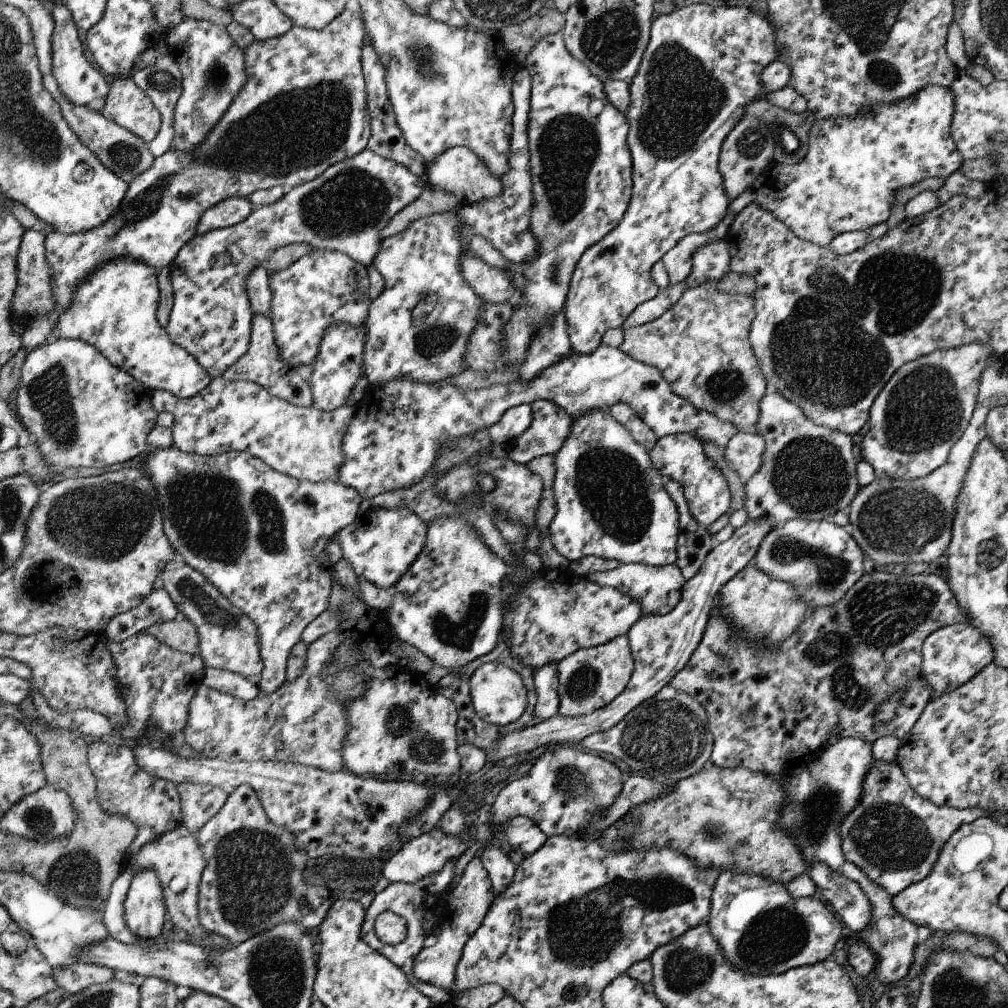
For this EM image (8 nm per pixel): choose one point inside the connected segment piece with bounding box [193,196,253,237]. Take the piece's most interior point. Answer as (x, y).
(232, 210)

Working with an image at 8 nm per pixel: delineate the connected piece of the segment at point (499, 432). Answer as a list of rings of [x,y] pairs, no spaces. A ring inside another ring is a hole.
[[[529,404],[515,405],[505,410],[500,420],[495,425],[486,428],[492,443],[497,445],[508,444],[527,430],[532,419],[531,407]]]

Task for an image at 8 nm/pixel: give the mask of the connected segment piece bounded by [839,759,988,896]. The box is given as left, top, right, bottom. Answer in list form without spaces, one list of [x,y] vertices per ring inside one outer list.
[[[873,759],[864,774],[860,801],[840,822],[841,852],[847,862],[860,867],[877,886],[895,896],[913,883],[923,881],[933,870],[940,850],[965,823],[985,817],[986,810],[937,806],[921,798],[909,786],[899,764]]]

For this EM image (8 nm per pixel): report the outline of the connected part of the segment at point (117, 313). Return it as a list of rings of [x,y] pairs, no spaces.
[[[115,257],[101,263],[80,282],[45,343],[51,344],[57,339],[82,340],[96,347],[113,366],[128,371],[151,391],[167,391],[180,399],[195,396],[211,378],[188,351],[168,338],[167,331],[157,322],[156,276],[159,271],[129,257]]]

